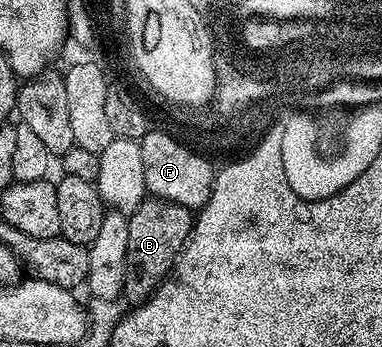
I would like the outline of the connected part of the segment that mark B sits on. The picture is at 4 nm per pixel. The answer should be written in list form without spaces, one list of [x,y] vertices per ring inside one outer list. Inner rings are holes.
[[[146,197],[131,212],[127,225],[127,269],[125,270],[125,290],[123,292],[124,298],[130,299],[130,304],[144,303],[156,291],[157,286],[168,277],[178,255],[185,247],[185,242],[189,240],[189,234],[193,232],[194,222],[195,215],[190,208],[175,205],[166,199]]]

